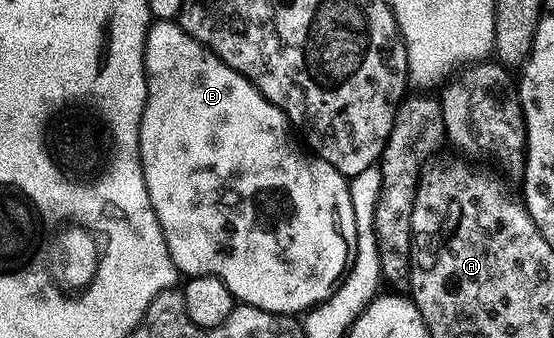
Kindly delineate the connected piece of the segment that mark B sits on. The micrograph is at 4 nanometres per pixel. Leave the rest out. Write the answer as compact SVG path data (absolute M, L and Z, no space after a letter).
M154 20L146 32L146 109L142 115L142 125L138 135L140 158L144 170L144 182L148 186L148 198L154 207L156 218L162 227L162 233L168 246L171 265L183 272L183 277L215 276L228 286L235 301L251 304L265 312L279 314L305 313L315 304L322 304L332 295L335 288L342 283L343 276L352 270L356 258L356 238L354 228L349 219L356 210L356 204L350 197L347 177L342 176L326 160L319 160L310 154L305 156L298 149L299 141L290 140L291 125L286 116L241 76L232 66L228 66L211 52L206 45L192 38L181 24L174 20Z

